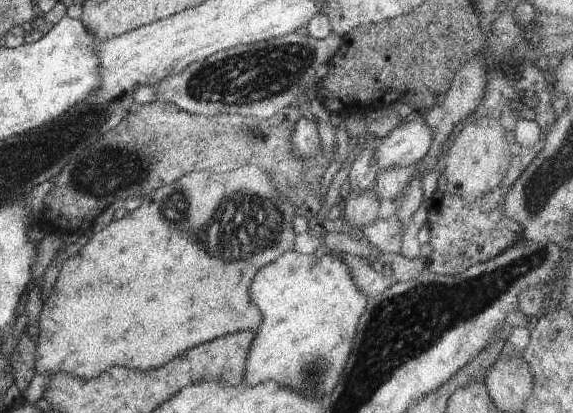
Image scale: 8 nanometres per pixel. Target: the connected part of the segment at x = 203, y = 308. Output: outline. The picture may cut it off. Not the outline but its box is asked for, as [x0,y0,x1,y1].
[36,164,297,380]

